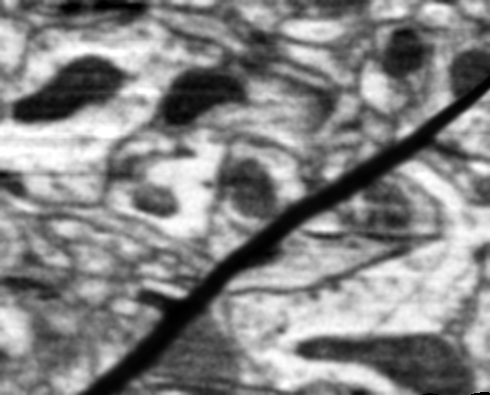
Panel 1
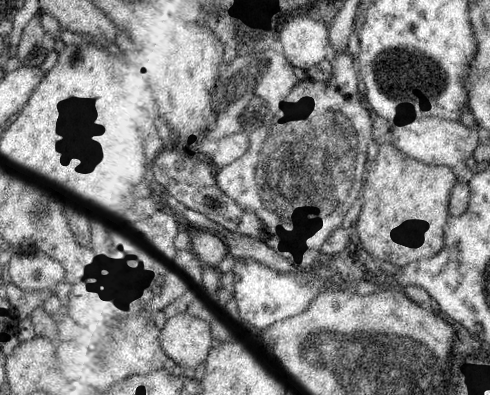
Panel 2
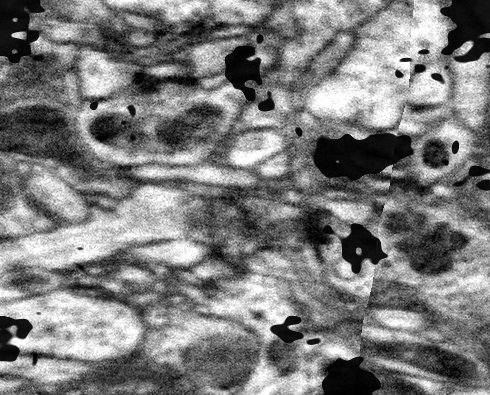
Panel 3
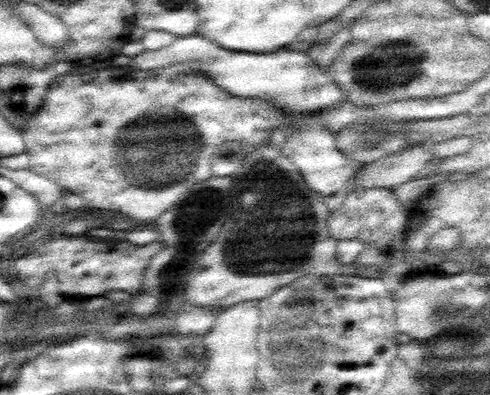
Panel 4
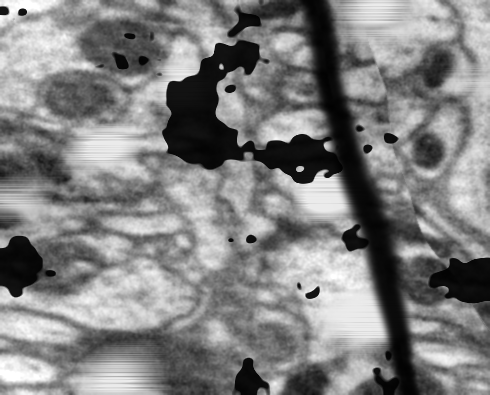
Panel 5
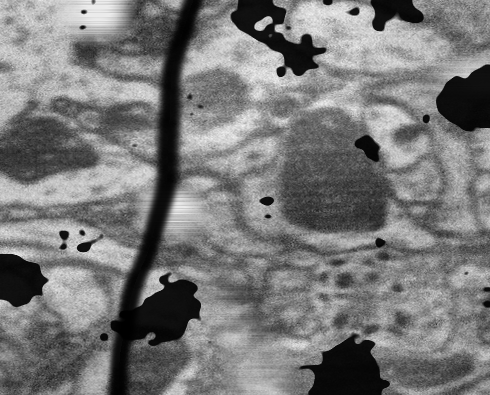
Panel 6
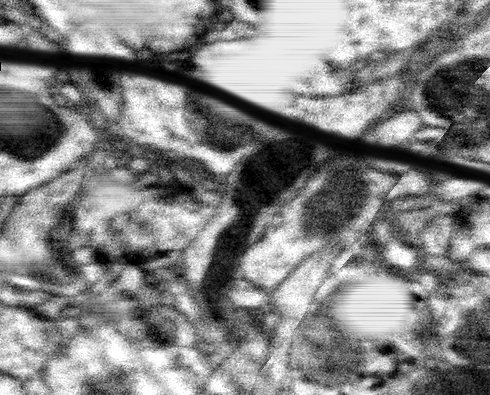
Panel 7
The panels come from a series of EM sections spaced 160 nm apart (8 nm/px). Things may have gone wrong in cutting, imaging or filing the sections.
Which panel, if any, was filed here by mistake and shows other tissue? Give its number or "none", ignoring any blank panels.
2

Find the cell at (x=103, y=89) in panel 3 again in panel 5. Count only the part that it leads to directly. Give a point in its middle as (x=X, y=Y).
(x=184, y=60)

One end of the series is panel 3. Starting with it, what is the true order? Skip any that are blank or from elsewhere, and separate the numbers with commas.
3, 5, 7, 4, 6, 1

